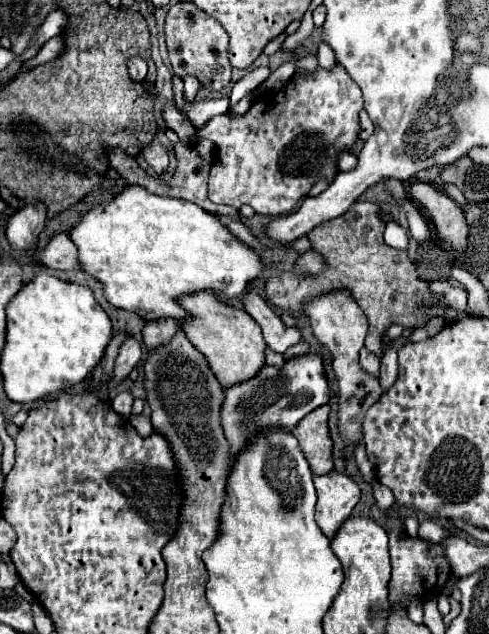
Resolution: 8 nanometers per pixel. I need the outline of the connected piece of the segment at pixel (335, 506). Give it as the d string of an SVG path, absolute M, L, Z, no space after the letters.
M338 471L316 475L314 487L318 493L316 523L328 539L334 539L342 523L352 515L360 499L360 489L350 477Z

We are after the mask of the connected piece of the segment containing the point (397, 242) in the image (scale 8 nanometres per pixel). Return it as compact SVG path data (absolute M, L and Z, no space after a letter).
M388 223L384 231L384 243L398 249L408 249L408 231L398 223Z

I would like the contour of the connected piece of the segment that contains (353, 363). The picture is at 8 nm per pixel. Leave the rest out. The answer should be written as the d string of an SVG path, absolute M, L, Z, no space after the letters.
M332 291L324 297L316 297L304 307L304 311L312 323L314 335L320 341L322 349L326 349L332 357L332 369L338 381L338 431L342 439L348 439L348 443L356 445L362 439L362 421L366 411L382 395L378 375L364 371L358 361L358 353L364 347L364 339L368 333L368 319L348 291Z

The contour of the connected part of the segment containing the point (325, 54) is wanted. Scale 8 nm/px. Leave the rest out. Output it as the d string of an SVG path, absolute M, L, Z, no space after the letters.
M322 41L320 47L318 47L318 63L324 67L324 69L330 69L336 61L334 61L334 51Z

